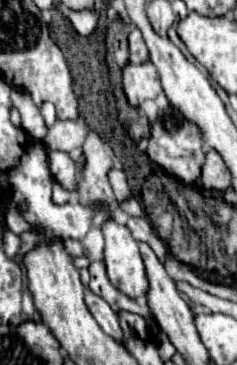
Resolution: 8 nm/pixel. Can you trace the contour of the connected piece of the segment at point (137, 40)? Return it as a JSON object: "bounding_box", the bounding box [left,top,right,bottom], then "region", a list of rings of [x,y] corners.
{"bounding_box":[129,31,149,63],"region":[[[129,31],[129,63],[145,63],[149,59],[149,51],[141,37],[141,31]]]}

